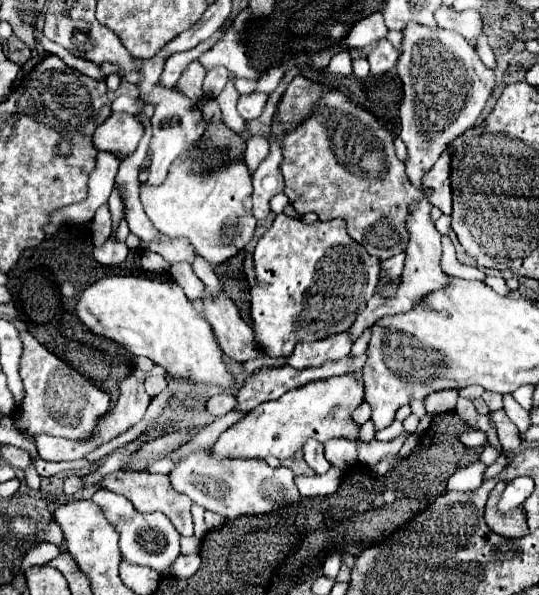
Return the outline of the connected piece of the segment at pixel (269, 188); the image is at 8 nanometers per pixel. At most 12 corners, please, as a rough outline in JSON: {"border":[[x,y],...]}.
{"border":[[281,147],[253,173],[253,215],[267,219],[269,199],[283,191]]}

